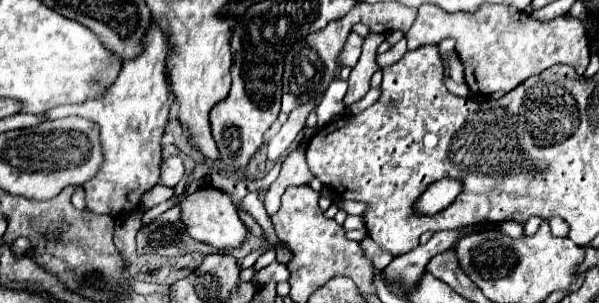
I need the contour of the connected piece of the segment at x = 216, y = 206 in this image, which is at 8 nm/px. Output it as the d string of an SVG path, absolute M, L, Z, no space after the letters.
M213 187L197 189L185 201L181 201L181 221L187 225L187 233L193 239L207 243L215 249L237 249L247 237L247 227L241 223L237 209L231 203L231 197Z

